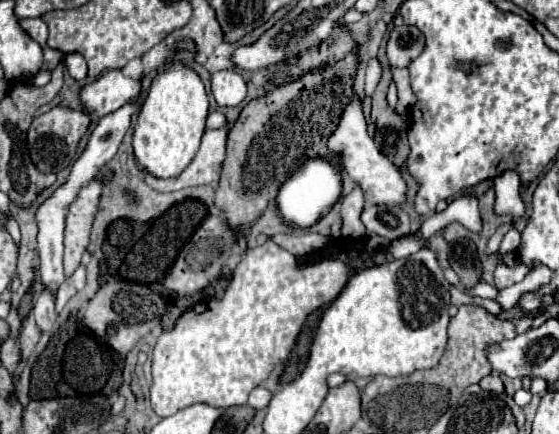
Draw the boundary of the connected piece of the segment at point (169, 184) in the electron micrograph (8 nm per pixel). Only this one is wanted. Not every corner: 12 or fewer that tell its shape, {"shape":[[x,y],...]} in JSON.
{"shape":[[232,123],[204,131],[194,161],[178,179],[144,173],[156,191],[214,185]]}

